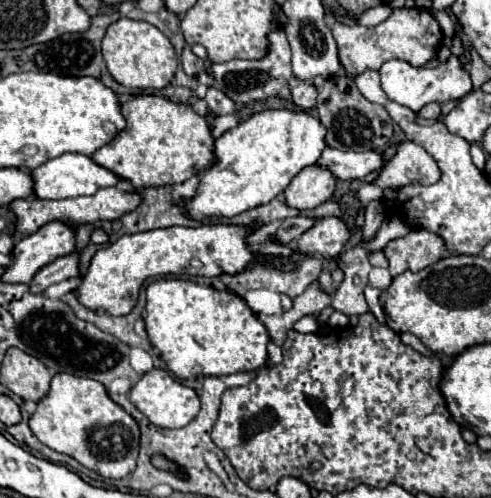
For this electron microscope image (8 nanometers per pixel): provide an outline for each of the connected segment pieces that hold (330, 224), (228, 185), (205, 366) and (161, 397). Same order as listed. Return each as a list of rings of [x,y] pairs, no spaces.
[[[321,218],[315,226],[311,226],[293,248],[305,256],[321,254],[323,258],[337,256],[349,240],[349,228],[339,218]]]
[[[265,110],[261,114],[253,114],[249,120],[241,122],[235,130],[225,132],[221,138],[215,140],[213,148],[215,148],[213,154],[217,158],[217,164],[213,162],[209,170],[201,172],[197,194],[193,198],[177,202],[185,210],[185,214],[193,220],[203,220],[211,216],[233,218],[245,210],[271,202],[289,186],[289,182],[303,168],[317,162],[317,158],[321,156],[325,148],[325,128],[321,128],[321,122],[315,116],[309,116],[301,110],[297,112],[295,110]]]
[[[167,278],[155,280],[147,286],[147,304],[145,304],[145,330],[151,344],[159,350],[167,368],[181,380],[193,376],[225,376],[235,372],[253,372],[265,366],[267,362],[267,344],[269,332],[257,320],[255,312],[233,292],[219,292],[211,286],[199,286],[191,280]]]
[[[151,370],[141,376],[141,380],[131,388],[129,394],[131,404],[143,412],[151,424],[157,428],[183,428],[187,426],[199,412],[199,396],[193,388],[183,386],[165,370]]]

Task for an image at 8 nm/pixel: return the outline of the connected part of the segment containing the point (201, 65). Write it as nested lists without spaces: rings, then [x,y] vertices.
[[[189,46],[183,48],[183,54],[181,54],[181,66],[185,70],[187,76],[197,76],[199,72],[205,70],[205,62],[201,58],[197,58]]]

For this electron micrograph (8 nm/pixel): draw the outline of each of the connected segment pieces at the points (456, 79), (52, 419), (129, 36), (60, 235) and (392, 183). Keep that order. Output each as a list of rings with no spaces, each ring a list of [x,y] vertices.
[[[451,56],[447,62],[439,62],[435,58],[423,68],[413,68],[411,64],[405,64],[401,60],[391,60],[391,62],[385,62],[381,66],[379,74],[381,74],[381,86],[383,86],[385,94],[393,102],[411,108],[413,112],[419,112],[429,102],[445,104],[449,100],[461,98],[461,96],[465,96],[471,90],[469,72],[461,68],[461,64],[459,64],[459,60],[455,56]]]
[[[55,374],[47,398],[37,404],[29,428],[45,446],[75,458],[103,478],[125,478],[139,454],[139,426],[109,396],[101,382],[71,374]]]
[[[121,18],[107,28],[103,38],[103,58],[109,74],[125,88],[163,90],[177,70],[175,48],[169,44],[167,36],[149,22],[137,22],[129,18]]]
[[[49,222],[15,244],[11,264],[5,268],[1,280],[7,284],[27,284],[33,278],[33,272],[39,272],[45,264],[51,264],[73,250],[75,232],[61,222]]]
[[[409,140],[401,142],[397,146],[395,156],[381,170],[379,178],[373,180],[371,184],[361,184],[361,188],[357,192],[361,210],[355,216],[355,230],[363,228],[365,206],[371,200],[381,200],[381,194],[385,188],[399,188],[399,186],[413,184],[413,182],[433,184],[439,180],[439,176],[441,174],[439,174],[437,164],[419,144],[413,144]]]

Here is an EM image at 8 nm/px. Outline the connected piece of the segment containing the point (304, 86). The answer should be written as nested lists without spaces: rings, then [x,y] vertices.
[[[299,82],[293,90],[291,90],[291,98],[293,104],[301,110],[311,110],[315,108],[315,98],[317,98],[317,90],[313,84],[309,82]]]

